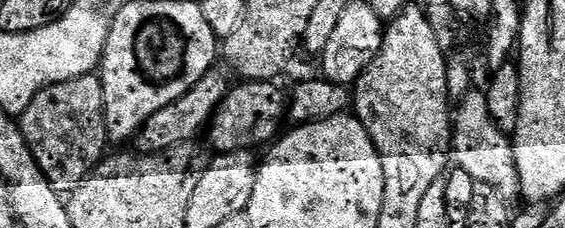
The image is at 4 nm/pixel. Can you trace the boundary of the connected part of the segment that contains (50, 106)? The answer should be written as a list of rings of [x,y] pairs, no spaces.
[[[92,75],[45,87],[35,96],[33,103],[29,103],[17,124],[23,130],[23,137],[43,172],[43,178],[56,193],[70,195],[99,166],[108,152],[102,80]]]

